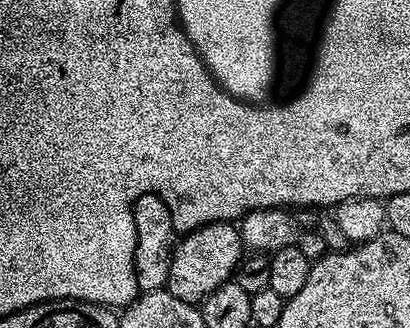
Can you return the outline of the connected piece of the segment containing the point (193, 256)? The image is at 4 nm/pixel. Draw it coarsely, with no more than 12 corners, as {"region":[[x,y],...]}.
{"region":[[215,221],[183,234],[168,293],[191,305],[233,280],[239,228]]}

